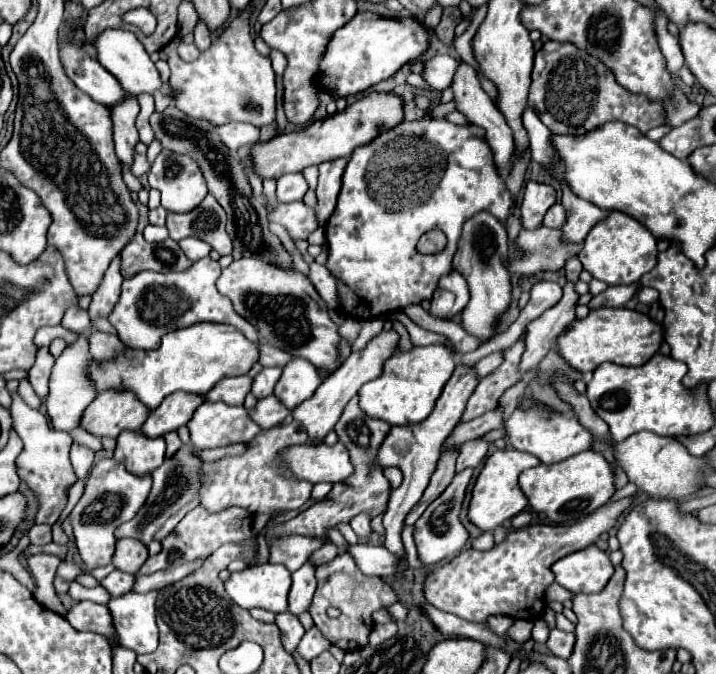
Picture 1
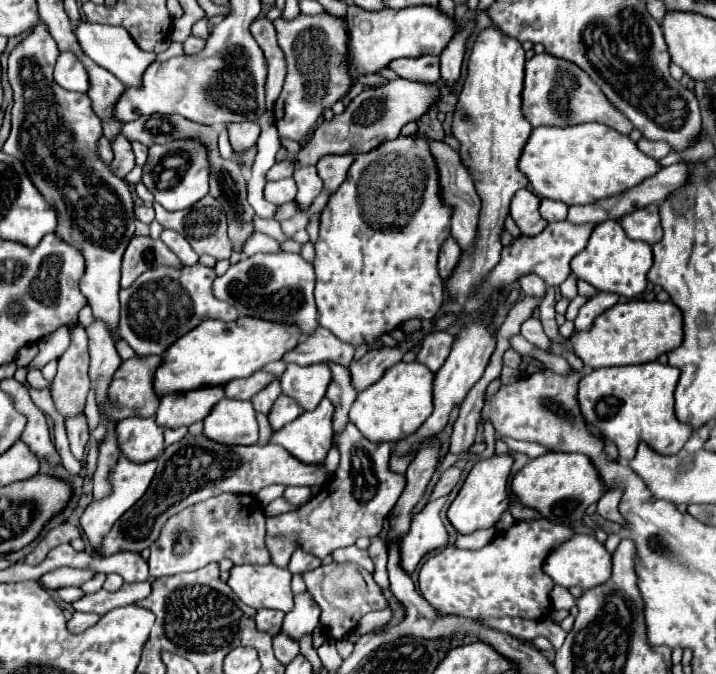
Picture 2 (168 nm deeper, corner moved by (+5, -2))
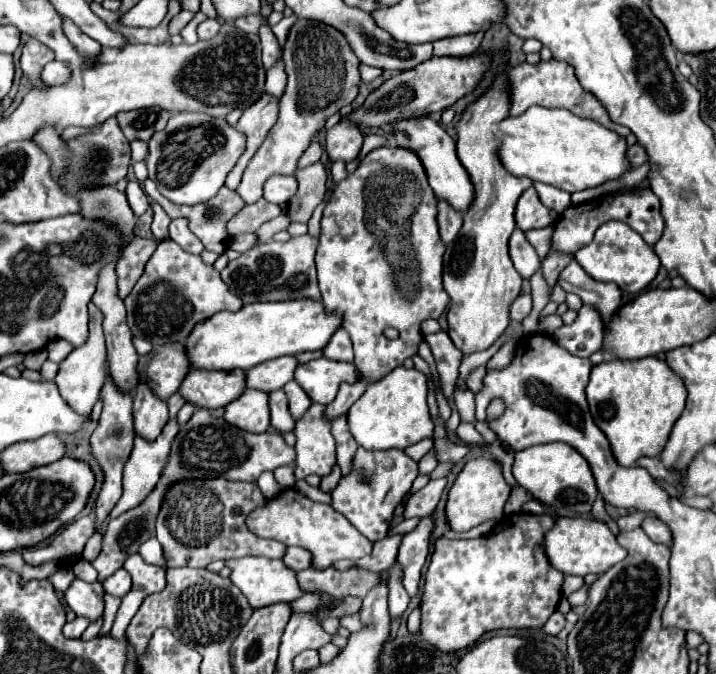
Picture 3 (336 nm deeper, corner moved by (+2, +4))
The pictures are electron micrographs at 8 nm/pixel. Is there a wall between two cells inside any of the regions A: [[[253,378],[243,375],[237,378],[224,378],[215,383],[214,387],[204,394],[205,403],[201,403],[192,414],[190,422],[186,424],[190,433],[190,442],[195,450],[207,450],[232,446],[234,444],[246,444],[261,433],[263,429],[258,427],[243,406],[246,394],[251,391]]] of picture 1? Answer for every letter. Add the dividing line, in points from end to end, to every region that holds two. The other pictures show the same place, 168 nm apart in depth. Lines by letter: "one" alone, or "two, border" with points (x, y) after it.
A: two, border (205, 402), (220, 401), (242, 406)

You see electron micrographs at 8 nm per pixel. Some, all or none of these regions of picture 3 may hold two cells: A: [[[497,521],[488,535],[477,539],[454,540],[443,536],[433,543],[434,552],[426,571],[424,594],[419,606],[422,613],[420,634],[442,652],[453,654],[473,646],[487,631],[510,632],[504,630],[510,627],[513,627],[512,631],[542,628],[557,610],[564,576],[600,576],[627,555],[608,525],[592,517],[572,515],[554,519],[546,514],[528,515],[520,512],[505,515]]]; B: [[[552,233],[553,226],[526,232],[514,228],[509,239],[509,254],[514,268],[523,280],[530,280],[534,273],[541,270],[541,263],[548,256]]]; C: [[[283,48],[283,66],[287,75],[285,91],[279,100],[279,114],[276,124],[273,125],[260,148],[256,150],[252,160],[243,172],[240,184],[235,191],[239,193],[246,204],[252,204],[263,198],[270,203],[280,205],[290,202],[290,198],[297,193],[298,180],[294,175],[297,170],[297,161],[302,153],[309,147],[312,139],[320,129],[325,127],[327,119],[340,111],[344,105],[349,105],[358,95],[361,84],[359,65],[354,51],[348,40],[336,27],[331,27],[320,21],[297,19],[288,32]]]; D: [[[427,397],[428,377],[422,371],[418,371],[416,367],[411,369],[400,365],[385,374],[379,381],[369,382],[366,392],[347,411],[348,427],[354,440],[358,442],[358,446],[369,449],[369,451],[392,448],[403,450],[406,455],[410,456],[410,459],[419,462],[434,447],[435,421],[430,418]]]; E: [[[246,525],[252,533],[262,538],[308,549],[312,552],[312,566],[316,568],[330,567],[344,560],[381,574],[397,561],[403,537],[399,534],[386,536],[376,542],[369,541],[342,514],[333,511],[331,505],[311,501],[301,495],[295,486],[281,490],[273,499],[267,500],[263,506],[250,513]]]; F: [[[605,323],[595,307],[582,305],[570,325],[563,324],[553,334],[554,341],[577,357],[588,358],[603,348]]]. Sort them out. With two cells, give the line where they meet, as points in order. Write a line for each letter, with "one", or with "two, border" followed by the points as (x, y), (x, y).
A: two, border (556, 519), (555, 523), (543, 537), (543, 547), (549, 562), (564, 575)
B: two, border (524, 232), (523, 235), (526, 240), (542, 260)
C: two, border (293, 174), (272, 174), (263, 183), (263, 197)
D: two, border (432, 438), (422, 438), (408, 445), (403, 450)
E: two, border (374, 542), (369, 554), (352, 563)
F: one

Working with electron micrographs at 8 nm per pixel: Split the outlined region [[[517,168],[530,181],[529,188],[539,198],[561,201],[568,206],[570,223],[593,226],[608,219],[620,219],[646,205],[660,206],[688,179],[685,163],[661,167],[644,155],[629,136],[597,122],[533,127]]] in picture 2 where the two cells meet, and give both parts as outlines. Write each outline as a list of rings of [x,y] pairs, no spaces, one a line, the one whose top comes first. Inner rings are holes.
[[[587,122],[578,125],[540,125],[533,127],[529,138],[521,151],[517,164],[522,175],[530,181],[529,188],[539,198],[561,201],[567,206],[593,204],[607,197],[617,196],[627,189],[642,183],[644,179],[658,173],[662,167],[653,158],[644,155],[637,148],[636,142],[609,128],[608,125],[597,122]]]
[[[675,163],[675,165],[662,167],[655,175],[644,179],[639,185],[635,185],[632,189],[627,189],[627,191],[617,196],[607,197],[605,200],[593,202],[593,204],[568,206],[567,219],[574,224],[592,224],[597,226],[608,219],[620,219],[620,217],[632,213],[635,209],[645,208],[646,205],[657,204],[657,206],[660,206],[660,203],[670,194],[676,192],[681,185],[685,184],[687,179],[688,166],[685,163]]]

